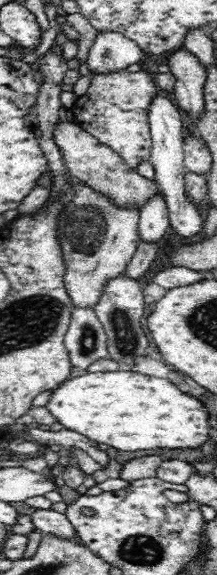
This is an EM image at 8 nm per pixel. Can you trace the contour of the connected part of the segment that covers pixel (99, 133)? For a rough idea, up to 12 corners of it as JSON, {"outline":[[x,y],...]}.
{"outline":[[145,65],[93,74],[74,121],[133,171],[150,160]]}

